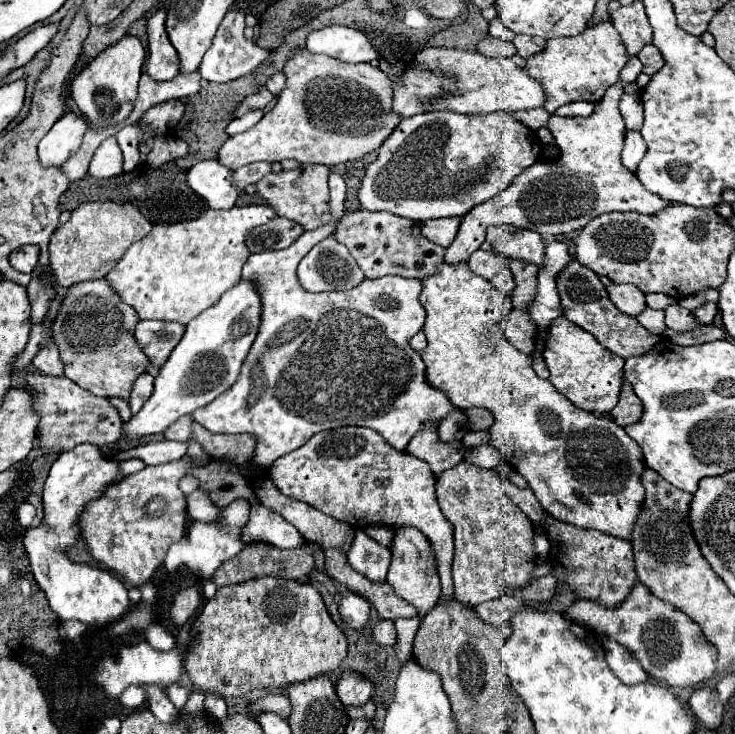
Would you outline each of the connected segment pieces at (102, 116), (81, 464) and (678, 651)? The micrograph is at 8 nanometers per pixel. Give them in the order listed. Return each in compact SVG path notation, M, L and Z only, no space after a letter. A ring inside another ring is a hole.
M125 34L119 42L99 52L71 82L71 96L77 108L89 120L91 128L107 128L121 124L133 110L137 84L145 62L145 48L137 36Z
M81 444L69 452L63 452L49 470L43 488L43 524L39 528L27 530L23 538L23 548L29 556L35 582L45 592L51 610L59 616L60 621L74 619L87 625L105 626L119 620L131 608L127 588L112 572L103 568L90 568L85 563L67 564L67 556L63 554L65 548L77 544L81 538L79 516L85 504L105 492L105 488L117 480L117 474L117 462L101 456L99 448L93 444Z
M641 582L633 586L627 600L617 608L601 608L599 604L593 604L589 600L575 600L565 610L565 614L575 624L595 632L603 632L617 644L629 648L643 670L659 682L685 688L695 686L715 674L717 652L713 652L713 648L705 644L701 628L697 628L697 624L693 624L693 620L689 620L683 612L653 596Z

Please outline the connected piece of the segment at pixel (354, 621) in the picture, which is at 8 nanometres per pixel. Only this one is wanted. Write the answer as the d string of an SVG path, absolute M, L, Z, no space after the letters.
M347 592L339 602L339 614L351 628L365 628L369 620L369 602L355 592Z

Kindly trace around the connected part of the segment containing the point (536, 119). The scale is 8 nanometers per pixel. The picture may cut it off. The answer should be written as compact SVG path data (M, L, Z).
M533 108L533 110L521 110L521 112L513 112L511 114L517 122L525 124L527 128L531 130L539 130L543 126L547 126L547 120L549 120L549 112L545 112L543 108Z

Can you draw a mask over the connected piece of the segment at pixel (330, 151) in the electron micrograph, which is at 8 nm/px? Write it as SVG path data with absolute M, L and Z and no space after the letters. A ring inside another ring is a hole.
M301 48L287 60L283 74L287 82L273 110L251 130L227 138L219 148L217 162L225 168L237 170L245 164L279 162L283 158L341 166L379 150L401 120L391 112L393 82L371 64L347 64Z

